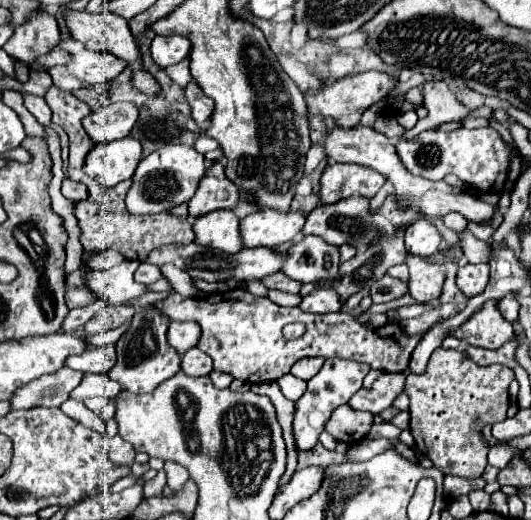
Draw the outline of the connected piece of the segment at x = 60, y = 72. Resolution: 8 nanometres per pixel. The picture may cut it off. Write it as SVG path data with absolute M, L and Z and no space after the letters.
M56 65L48 71L48 75L52 77L52 83L60 89L66 89L66 91L74 91L74 89L80 89L84 87L84 83L80 79L76 79L66 65Z

